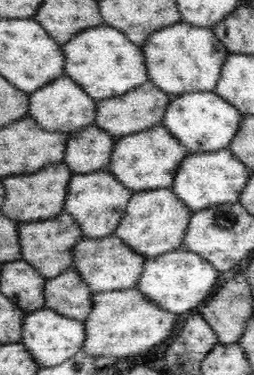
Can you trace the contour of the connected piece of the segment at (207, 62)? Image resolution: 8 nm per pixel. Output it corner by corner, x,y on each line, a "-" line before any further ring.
182,21
153,31
142,46
148,80
168,94
213,91
222,77
222,67
230,52
214,36
211,28
196,27

